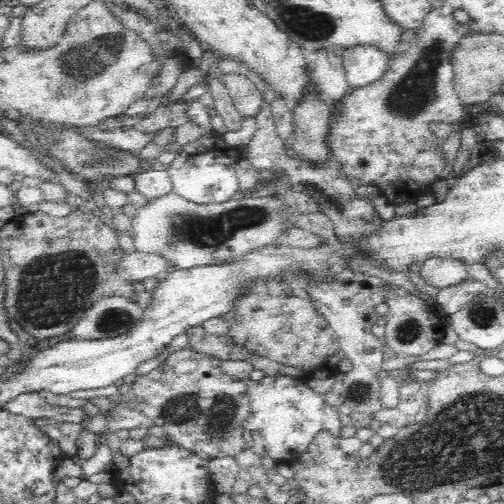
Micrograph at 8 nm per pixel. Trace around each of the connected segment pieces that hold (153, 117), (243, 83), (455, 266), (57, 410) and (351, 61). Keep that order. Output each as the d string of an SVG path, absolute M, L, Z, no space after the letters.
M171 103L162 105L153 110L148 116L139 117L139 122L134 128L142 132L158 132L163 128L170 128L184 124L187 121L185 106L187 103Z
M224 75L220 80L229 90L230 97L237 111L243 118L254 118L266 97L259 87L244 75Z
M433 256L421 265L420 275L426 284L441 289L467 280L470 277L470 266L461 260Z
M42 392L22 393L6 403L5 409L12 414L30 418L51 418L59 422L79 422L88 420L82 408L53 405Z
M376 46L345 48L343 64L350 87L363 88L377 82L387 71L392 56Z

